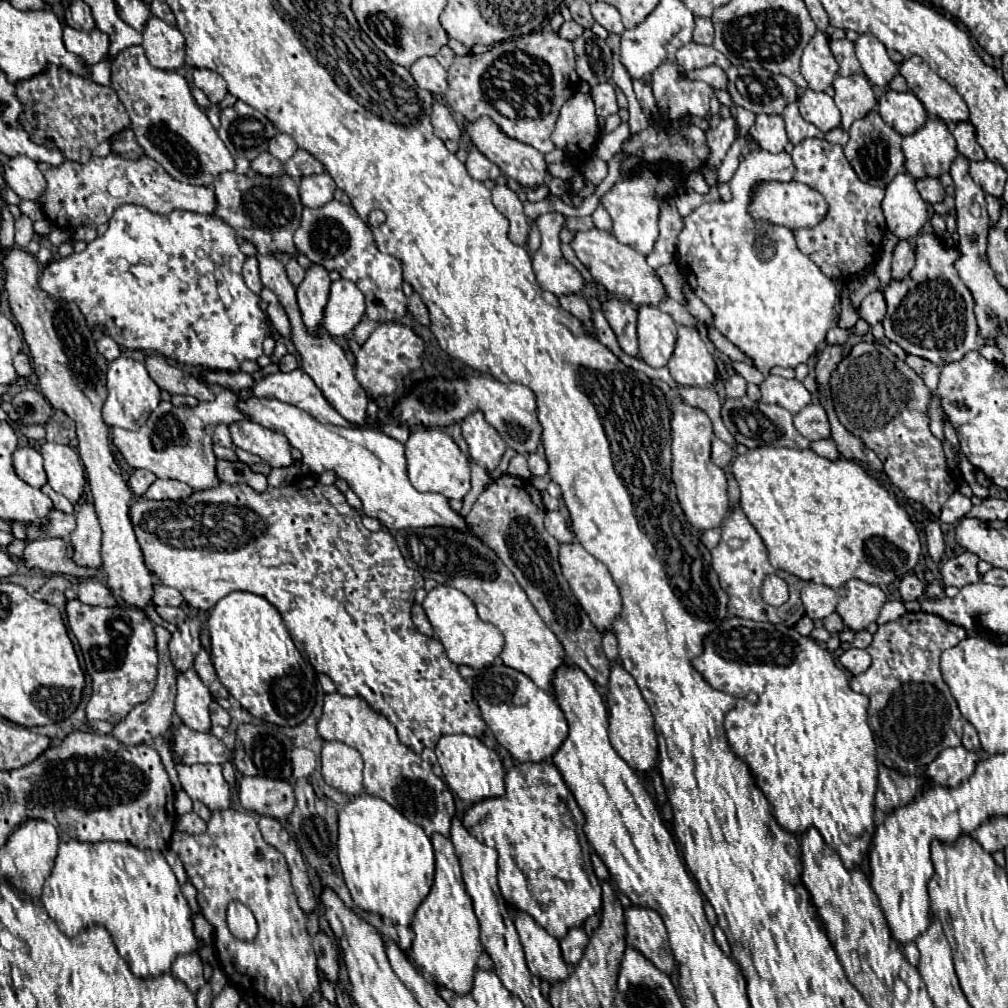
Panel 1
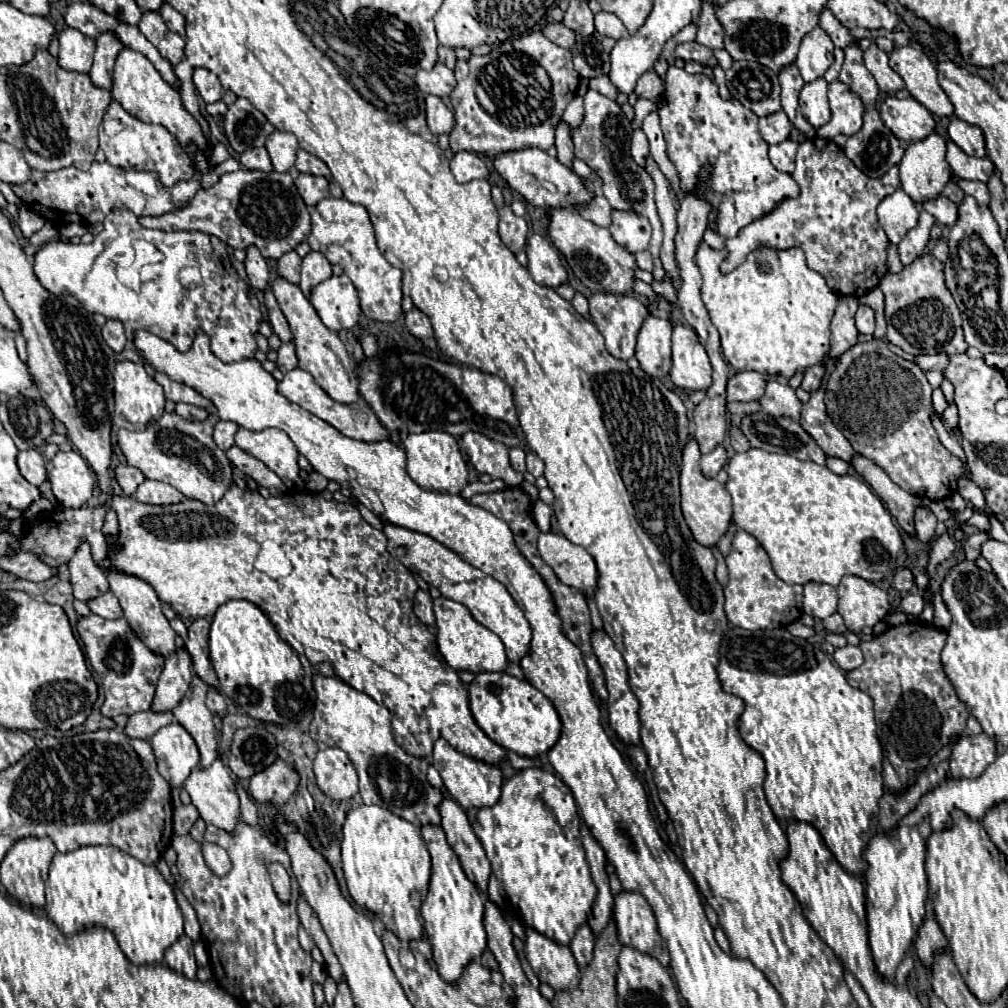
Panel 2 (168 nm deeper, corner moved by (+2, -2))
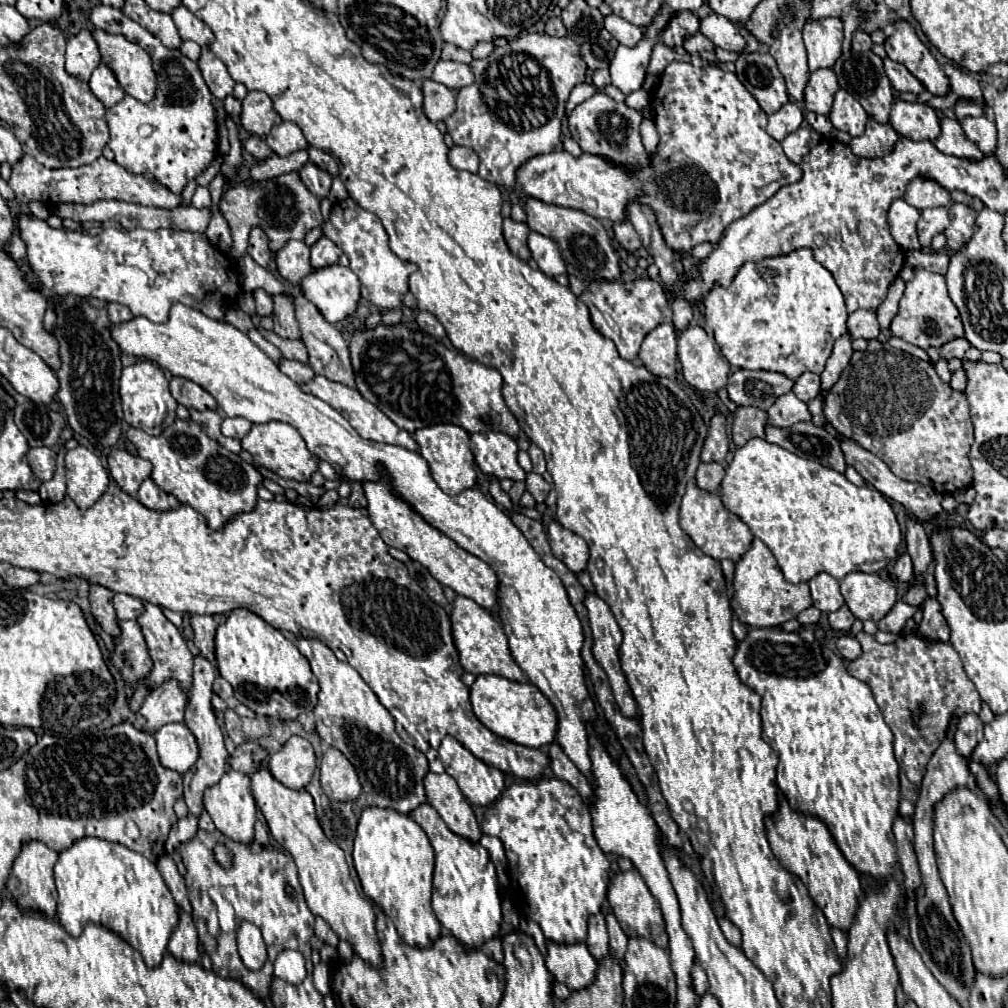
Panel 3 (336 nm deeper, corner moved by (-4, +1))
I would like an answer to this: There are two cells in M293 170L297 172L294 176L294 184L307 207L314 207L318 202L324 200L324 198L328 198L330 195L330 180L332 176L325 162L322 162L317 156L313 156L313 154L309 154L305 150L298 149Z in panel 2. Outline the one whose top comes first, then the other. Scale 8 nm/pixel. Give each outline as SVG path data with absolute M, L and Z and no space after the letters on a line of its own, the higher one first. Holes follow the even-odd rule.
M298 149L293 170L297 173L312 174L312 176L324 176L324 178L328 180L332 179L327 164L319 160L317 156L313 156L313 154L309 154L309 152L302 149Z
M297 173L294 176L294 184L301 199L309 208L314 207L330 195L330 180L325 179L324 176Z

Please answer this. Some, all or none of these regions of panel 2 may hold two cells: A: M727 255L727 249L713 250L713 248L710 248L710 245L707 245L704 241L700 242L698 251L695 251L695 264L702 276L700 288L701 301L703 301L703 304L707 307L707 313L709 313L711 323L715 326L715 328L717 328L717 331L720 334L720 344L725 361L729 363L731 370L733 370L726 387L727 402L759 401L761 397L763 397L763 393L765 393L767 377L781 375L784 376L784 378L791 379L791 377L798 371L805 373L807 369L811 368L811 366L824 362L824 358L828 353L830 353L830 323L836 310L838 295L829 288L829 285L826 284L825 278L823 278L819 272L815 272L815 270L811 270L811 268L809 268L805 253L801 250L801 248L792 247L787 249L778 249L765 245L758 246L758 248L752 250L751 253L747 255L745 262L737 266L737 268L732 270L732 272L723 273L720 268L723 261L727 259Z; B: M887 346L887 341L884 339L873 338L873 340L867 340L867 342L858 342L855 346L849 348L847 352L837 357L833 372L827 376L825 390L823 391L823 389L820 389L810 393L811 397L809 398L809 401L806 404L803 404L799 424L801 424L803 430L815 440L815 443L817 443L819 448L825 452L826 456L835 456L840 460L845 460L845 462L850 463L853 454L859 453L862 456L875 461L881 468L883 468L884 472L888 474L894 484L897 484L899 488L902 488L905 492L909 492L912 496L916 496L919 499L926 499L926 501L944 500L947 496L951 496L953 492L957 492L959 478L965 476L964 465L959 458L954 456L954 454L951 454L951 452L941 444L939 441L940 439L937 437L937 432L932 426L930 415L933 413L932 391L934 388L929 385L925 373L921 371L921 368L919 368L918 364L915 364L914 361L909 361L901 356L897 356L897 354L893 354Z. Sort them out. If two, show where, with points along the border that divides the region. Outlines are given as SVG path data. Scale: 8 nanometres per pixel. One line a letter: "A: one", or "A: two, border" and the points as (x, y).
A: two, border (733, 371), (754, 370), (766, 378)
B: two, border (824, 391), (823, 403), (826, 413), (856, 452)

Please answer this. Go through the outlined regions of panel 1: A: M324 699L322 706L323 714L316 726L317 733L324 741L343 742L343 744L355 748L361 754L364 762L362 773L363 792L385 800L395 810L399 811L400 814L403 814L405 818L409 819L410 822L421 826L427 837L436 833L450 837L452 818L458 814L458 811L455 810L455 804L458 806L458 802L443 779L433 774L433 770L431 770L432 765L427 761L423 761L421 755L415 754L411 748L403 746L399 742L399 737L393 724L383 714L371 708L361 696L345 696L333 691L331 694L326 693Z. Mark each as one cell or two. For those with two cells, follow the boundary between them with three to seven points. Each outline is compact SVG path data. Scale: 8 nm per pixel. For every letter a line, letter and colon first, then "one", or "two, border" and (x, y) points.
A: one

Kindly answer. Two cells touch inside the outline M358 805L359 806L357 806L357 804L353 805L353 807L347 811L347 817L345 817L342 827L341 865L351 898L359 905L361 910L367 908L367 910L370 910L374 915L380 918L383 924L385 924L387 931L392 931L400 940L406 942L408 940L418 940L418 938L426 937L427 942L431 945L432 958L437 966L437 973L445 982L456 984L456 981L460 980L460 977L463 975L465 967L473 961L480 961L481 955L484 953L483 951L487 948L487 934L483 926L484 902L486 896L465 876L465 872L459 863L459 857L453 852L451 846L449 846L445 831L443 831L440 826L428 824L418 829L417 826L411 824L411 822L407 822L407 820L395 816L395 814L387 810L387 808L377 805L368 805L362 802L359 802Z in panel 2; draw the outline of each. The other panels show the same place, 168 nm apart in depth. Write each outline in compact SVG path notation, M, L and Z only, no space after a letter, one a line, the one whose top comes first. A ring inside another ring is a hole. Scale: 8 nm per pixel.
M362 802L358 805L353 805L347 811L342 827L341 865L348 892L361 910L370 910L383 921L387 931L392 931L400 940L418 940L424 937L424 921L420 915L420 906L428 893L432 867L426 842L417 826L395 816L387 808Z
M428 824L420 832L432 861L428 893L420 906L424 937L431 945L439 976L449 984L456 984L465 967L473 961L480 961L487 948L487 934L483 926L486 896L465 876L459 857L449 846L445 831L440 826Z

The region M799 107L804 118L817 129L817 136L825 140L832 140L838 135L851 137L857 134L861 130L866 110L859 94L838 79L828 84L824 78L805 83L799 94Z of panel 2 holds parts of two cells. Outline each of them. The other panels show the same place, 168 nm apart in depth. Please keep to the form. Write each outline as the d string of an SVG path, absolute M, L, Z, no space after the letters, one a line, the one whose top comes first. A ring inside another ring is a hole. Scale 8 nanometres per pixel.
M824 78L805 83L799 94L799 107L804 118L815 129L831 120L828 83Z
M837 79L828 84L828 100L831 120L817 129L817 136L832 140L838 135L851 137L857 134L861 130L866 110L859 94L851 91L851 88Z

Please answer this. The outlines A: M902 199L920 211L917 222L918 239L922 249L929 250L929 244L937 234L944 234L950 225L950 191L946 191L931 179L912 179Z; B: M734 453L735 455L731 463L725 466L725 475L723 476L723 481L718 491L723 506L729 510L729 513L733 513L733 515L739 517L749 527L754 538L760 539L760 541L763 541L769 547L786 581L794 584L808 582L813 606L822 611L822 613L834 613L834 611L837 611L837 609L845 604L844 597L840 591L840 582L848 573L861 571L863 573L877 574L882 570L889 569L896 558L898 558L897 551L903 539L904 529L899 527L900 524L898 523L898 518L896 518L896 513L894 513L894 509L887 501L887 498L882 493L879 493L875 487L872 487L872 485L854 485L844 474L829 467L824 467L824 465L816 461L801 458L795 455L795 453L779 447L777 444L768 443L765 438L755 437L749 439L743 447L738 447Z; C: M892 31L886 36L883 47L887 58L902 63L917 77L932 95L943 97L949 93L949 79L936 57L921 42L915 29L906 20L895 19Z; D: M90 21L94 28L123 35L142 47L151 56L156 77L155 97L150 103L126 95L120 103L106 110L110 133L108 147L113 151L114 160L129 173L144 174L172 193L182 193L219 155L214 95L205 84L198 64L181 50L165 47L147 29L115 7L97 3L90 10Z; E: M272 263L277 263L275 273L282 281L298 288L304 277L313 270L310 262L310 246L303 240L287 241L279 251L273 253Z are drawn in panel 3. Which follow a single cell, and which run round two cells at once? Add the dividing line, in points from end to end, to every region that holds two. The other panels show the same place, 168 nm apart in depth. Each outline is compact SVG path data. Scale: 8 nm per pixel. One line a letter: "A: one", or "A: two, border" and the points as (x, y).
A: two, border (947, 206), (932, 206), (923, 208), (920, 211)
B: two, border (840, 581), (828, 572), (822, 571), (808, 582)
C: one
D: one
E: one

